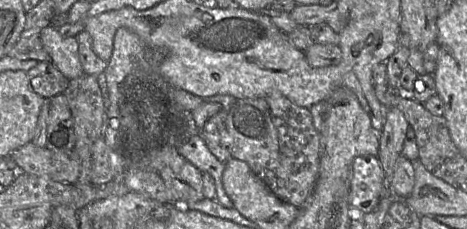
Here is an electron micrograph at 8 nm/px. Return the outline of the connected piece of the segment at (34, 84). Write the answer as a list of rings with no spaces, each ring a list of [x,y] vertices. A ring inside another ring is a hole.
[[[51,61],[39,62],[27,75],[32,90],[45,99],[63,94],[70,81]]]

